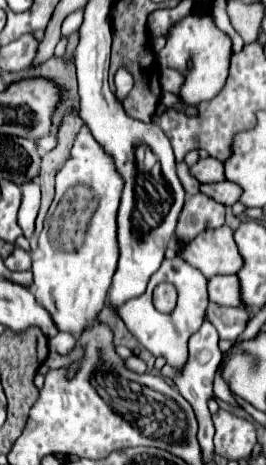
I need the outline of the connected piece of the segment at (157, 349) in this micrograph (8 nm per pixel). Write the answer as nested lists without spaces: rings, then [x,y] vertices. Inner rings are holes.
[[[176,256],[172,260],[164,260],[162,266],[158,268],[158,272],[154,272],[154,276],[150,278],[148,290],[140,298],[132,298],[124,306],[116,308],[116,314],[124,320],[128,330],[138,338],[138,342],[144,348],[148,348],[154,356],[164,356],[170,366],[174,366],[176,370],[182,370],[182,366],[188,360],[188,338],[202,324],[204,312],[206,312],[206,306],[208,306],[206,282],[208,280],[202,276],[202,272],[196,270],[194,266],[190,266],[188,262],[184,262],[182,258]],[[160,282],[170,282],[178,290],[178,304],[174,308],[174,312],[168,314],[168,316],[158,312],[152,304],[152,290]]]

